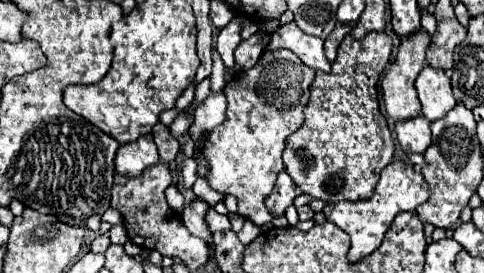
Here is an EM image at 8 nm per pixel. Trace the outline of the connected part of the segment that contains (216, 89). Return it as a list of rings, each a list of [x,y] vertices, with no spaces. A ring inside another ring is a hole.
[[[213,45],[212,48],[212,75],[210,75],[210,79],[212,79],[212,85],[210,85],[210,91],[212,93],[222,93],[224,91],[224,63],[222,63],[222,59]]]

